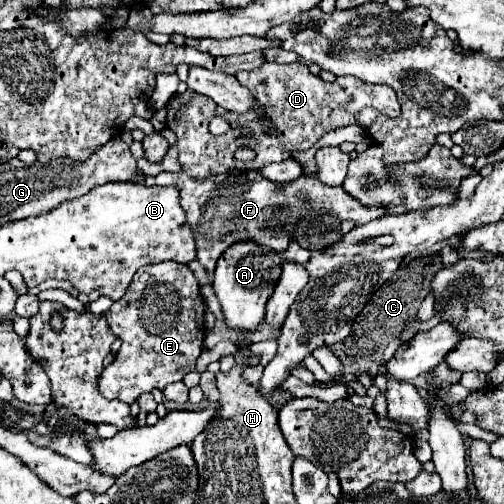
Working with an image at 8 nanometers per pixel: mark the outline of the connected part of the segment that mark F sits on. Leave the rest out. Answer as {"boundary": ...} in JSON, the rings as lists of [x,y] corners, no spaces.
{"boundary":[[[230,169],[228,173],[218,173],[206,177],[206,181],[198,181],[188,177],[184,171],[180,173],[160,173],[156,177],[156,185],[176,185],[180,189],[180,201],[186,211],[188,223],[194,229],[198,261],[202,267],[212,273],[218,257],[236,241],[244,237],[252,237],[258,243],[266,235],[266,229],[274,229],[284,233],[290,241],[296,231],[296,221],[300,211],[312,209],[328,209],[338,221],[354,221],[356,225],[364,225],[372,219],[384,217],[386,209],[382,205],[362,205],[352,195],[348,195],[342,187],[328,187],[316,177],[300,177],[290,185],[278,189],[276,183],[262,177],[258,171],[238,171]]]}

